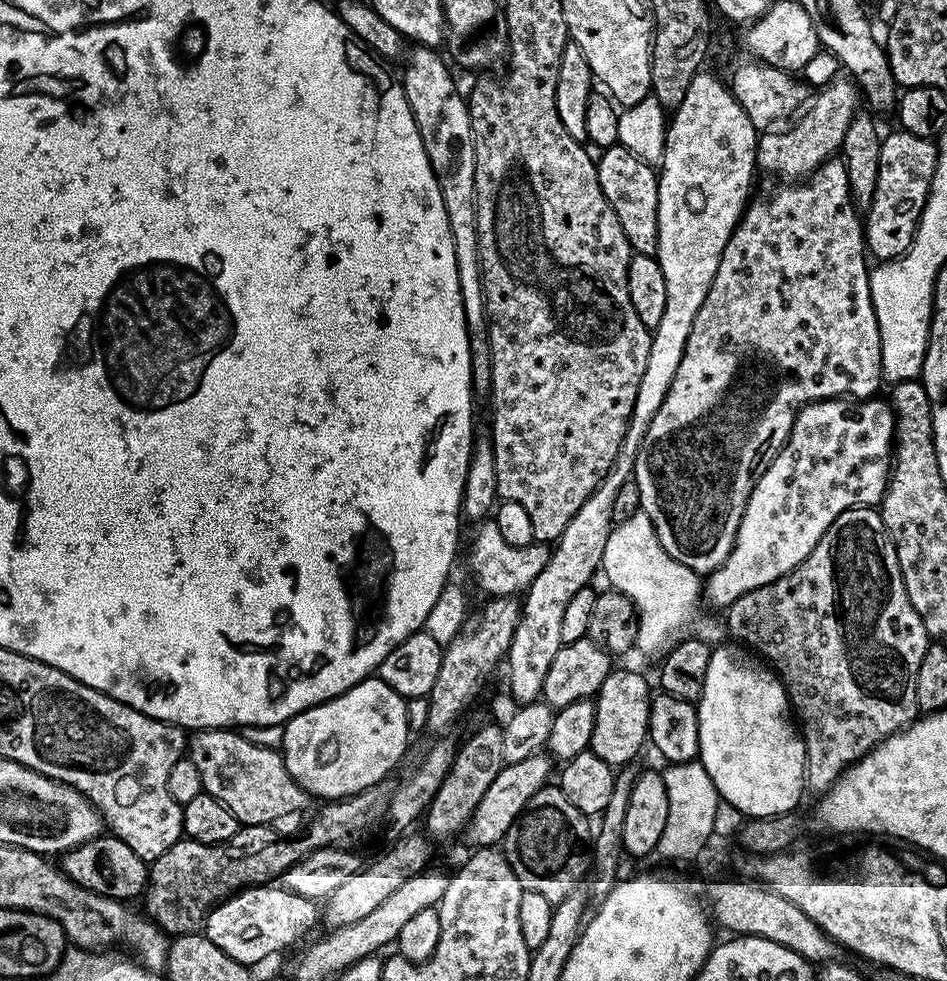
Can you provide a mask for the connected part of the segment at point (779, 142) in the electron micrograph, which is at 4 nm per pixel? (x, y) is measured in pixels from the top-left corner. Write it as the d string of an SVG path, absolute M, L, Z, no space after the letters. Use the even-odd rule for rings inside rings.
M835 78L825 84L824 87L817 87L809 95L807 104L802 111L791 121L789 128L784 128L781 132L768 130L763 133L756 141L756 166L761 173L769 172L772 176L781 176L784 182L800 182L812 175L820 165L833 159L843 149L844 139L846 138L846 126L856 117L858 105L861 103L862 96L858 91L857 85L848 78Z

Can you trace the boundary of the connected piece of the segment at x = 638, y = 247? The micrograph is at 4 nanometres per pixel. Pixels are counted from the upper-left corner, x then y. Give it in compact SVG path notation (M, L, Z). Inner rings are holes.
M613 146L605 148L602 160L596 164L596 173L598 182L602 186L602 194L606 194L614 214L618 214L618 222L622 222L622 230L633 253L655 256L658 246L657 169L644 160L639 160L634 154L630 154L630 150Z

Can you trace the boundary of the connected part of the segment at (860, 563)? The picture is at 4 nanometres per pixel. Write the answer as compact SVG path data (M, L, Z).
M865 506L862 508L851 508L834 522L830 522L830 530L822 534L818 546L810 550L810 554L790 574L778 578L774 583L762 586L758 590L750 590L742 594L726 610L726 632L733 641L747 646L753 653L759 654L774 669L784 688L788 691L788 702L792 706L798 727L804 738L804 778L809 789L813 788L816 794L823 794L831 788L851 764L863 758L871 752L877 744L881 744L888 736L893 736L901 728L907 728L913 720L917 719L918 709L916 707L916 695L914 694L914 682L918 678L918 666L922 666L922 658L926 654L930 643L930 637L918 610L910 602L910 598L904 589L902 570L898 566L898 554L884 529L884 523L879 511L875 507Z

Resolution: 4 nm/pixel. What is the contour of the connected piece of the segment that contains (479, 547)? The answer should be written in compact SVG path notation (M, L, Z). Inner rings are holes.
M485 518L475 525L476 533L472 536L472 553L468 556L468 564L472 567L472 576L482 591L489 597L516 596L528 591L528 588L542 574L550 555L547 543L533 542L522 546L510 546L506 538L502 538L502 530L498 530L495 519Z

